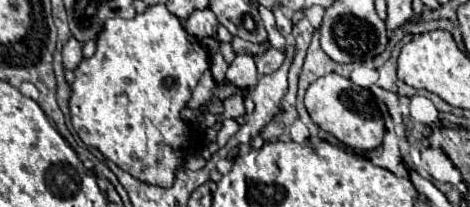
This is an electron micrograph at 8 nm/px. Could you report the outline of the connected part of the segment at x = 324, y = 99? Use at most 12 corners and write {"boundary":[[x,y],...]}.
{"boundary":[[331,72],[305,94],[315,124],[353,150],[383,144],[385,104]]}

